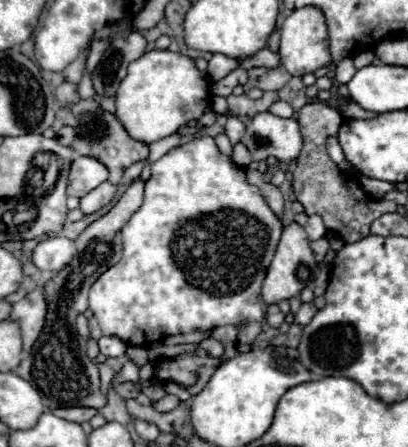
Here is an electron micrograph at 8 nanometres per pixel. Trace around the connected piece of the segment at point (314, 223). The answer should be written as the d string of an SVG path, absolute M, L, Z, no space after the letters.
M309 216L309 222L307 222L307 226L305 226L305 232L307 232L309 240L319 240L319 238L323 238L325 232L327 232L327 228L325 228L321 216Z

